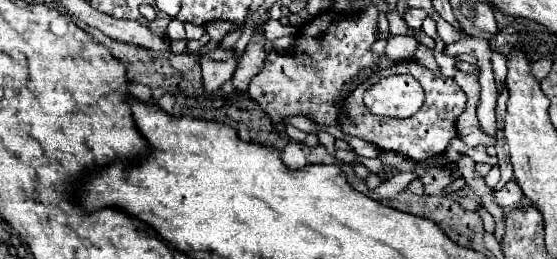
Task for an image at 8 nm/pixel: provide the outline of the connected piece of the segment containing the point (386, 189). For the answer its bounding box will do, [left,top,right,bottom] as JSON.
[375,172,417,198]

